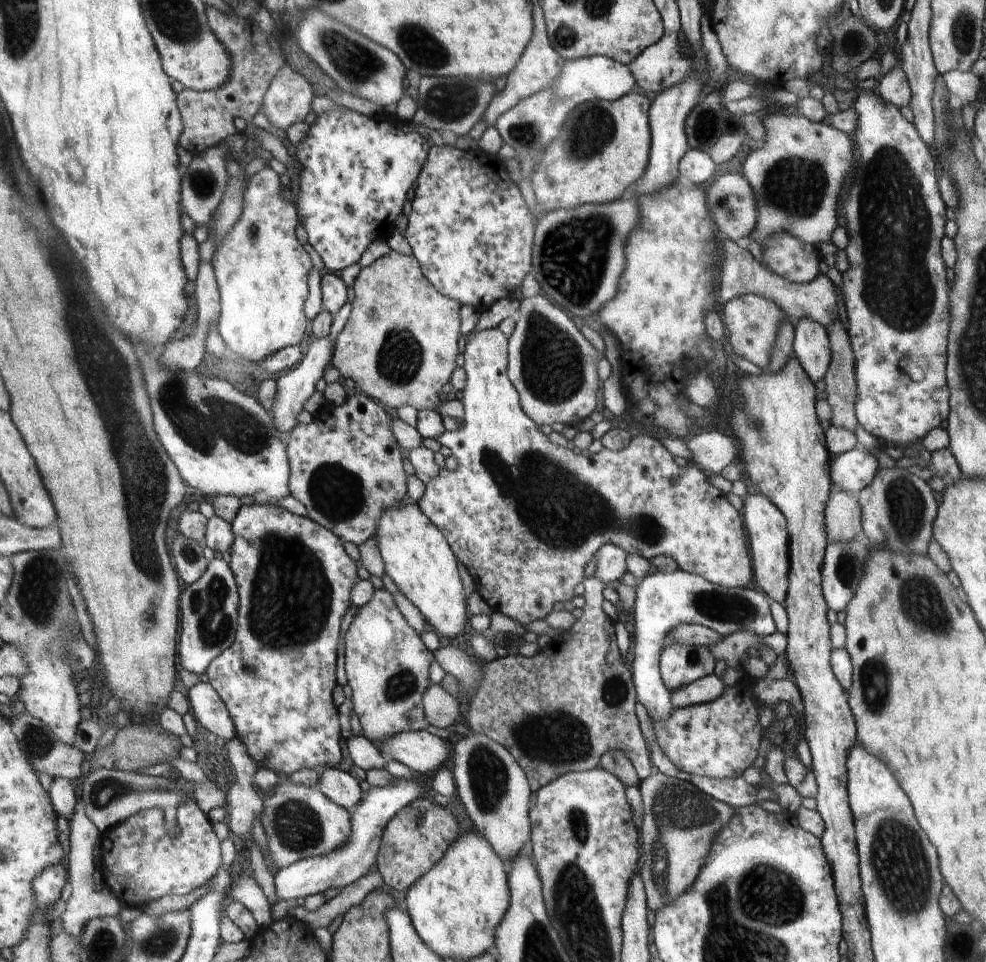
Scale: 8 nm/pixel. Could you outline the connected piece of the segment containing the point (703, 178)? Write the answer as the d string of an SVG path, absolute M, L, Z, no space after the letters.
M689 149L680 162L680 178L696 186L708 185L714 176L714 162L707 152Z

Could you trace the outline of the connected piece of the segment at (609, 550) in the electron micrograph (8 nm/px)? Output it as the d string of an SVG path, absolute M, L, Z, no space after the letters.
M606 544L594 556L596 560L594 576L598 576L598 580L602 580L607 587L611 582L620 581L627 572L626 558L628 554L622 548L614 544Z

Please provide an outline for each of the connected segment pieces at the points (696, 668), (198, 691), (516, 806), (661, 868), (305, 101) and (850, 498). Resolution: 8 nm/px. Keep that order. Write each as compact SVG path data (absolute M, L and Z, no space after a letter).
M670 644L661 652L661 675L666 688L678 690L710 676L714 672L716 657L710 647L689 644Z
M210 681L198 682L189 690L189 695L192 712L206 728L209 737L221 736L226 741L236 737L232 712Z
M470 732L458 740L453 752L455 787L477 833L490 841L502 860L516 860L516 854L530 838L528 808L533 790L528 786L529 779L524 769L514 760L509 749L486 734Z
M660 771L641 781L639 788L644 803L639 874L645 886L648 909L656 914L693 886L718 832L730 822L736 809L714 800L691 781L669 777Z
M285 63L265 95L262 111L274 127L286 132L293 124L304 121L314 97L306 78Z
M834 491L830 495L828 506L825 508L825 527L828 529L828 542L848 542L851 538L863 532L861 527L862 506L858 502L857 496L848 492Z

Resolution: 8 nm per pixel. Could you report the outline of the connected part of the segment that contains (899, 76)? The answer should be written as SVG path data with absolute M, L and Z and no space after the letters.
M900 64L882 76L882 80L877 84L876 93L882 97L882 100L897 105L898 108L912 102L912 89Z

